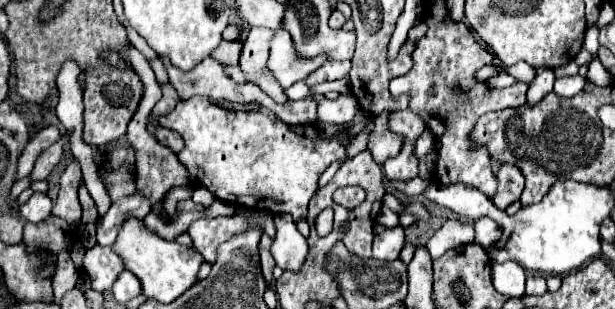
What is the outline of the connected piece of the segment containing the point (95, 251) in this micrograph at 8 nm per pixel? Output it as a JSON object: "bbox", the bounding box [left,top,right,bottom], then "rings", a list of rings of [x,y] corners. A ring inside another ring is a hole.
{"bbox":[83,244,126,292],"rings":[[[98,244],[86,251],[83,268],[90,275],[92,290],[98,292],[110,292],[116,278],[126,270],[112,246],[101,247]]]}

